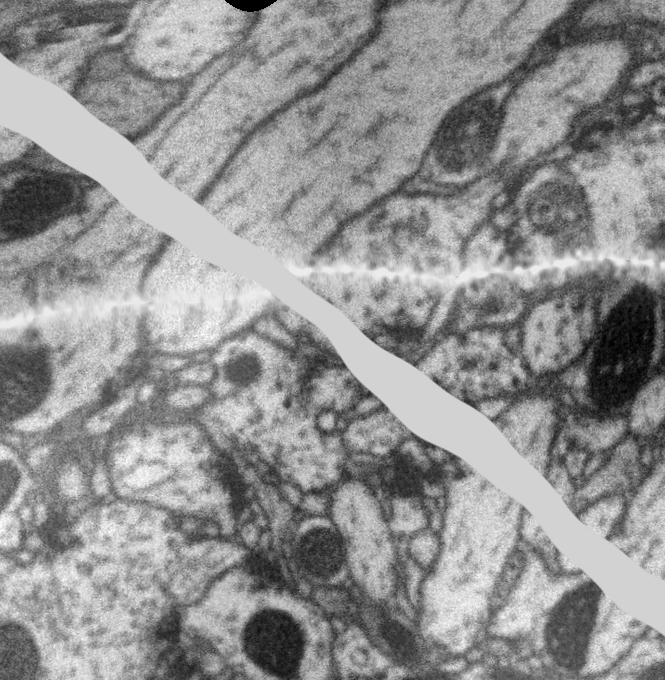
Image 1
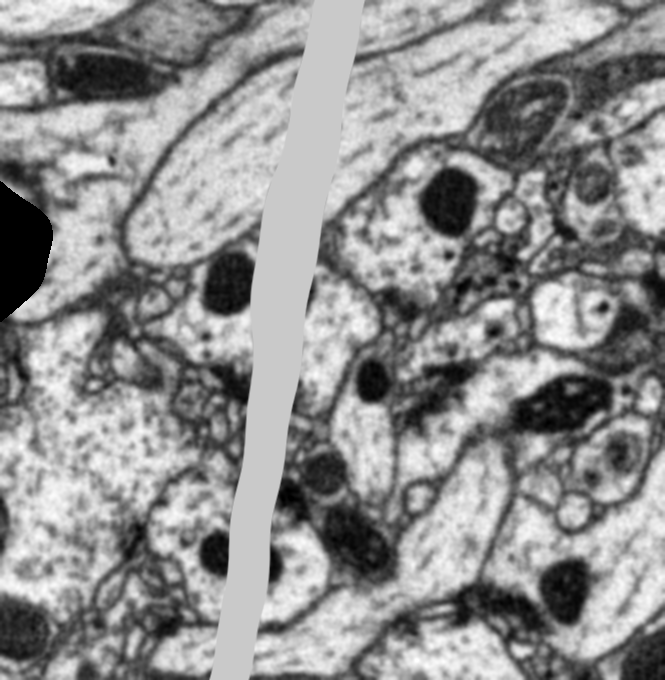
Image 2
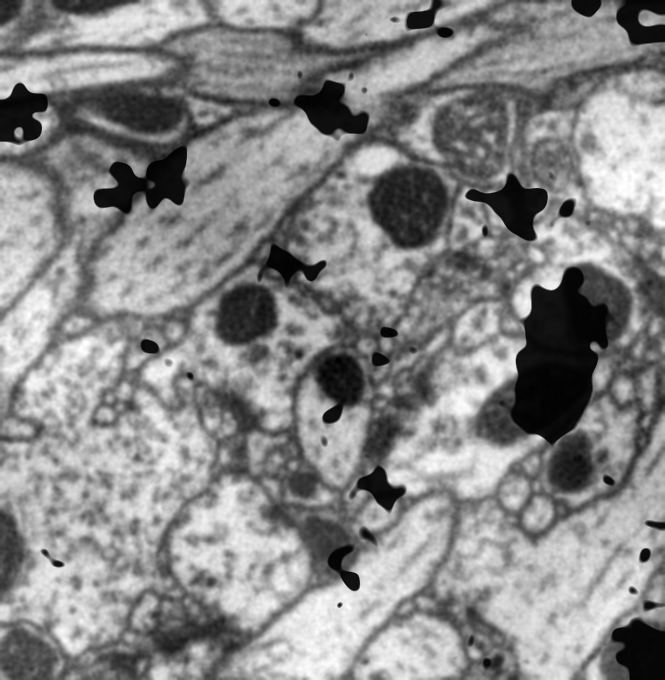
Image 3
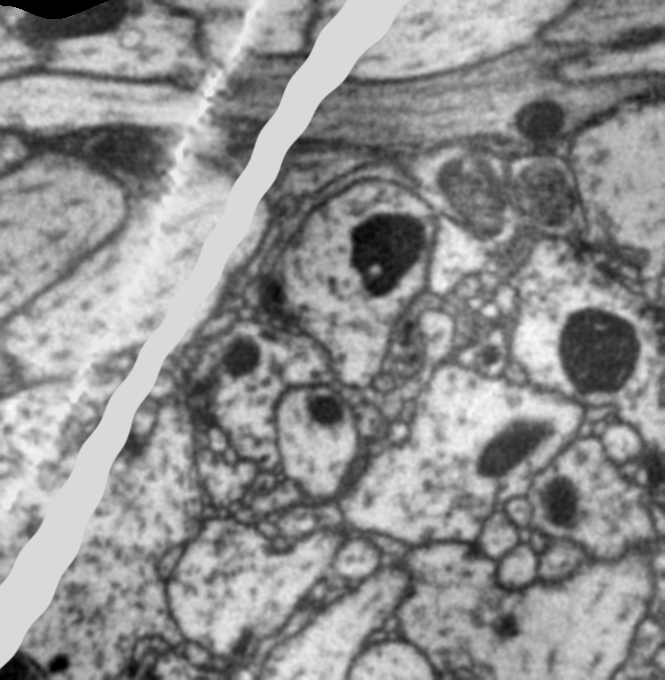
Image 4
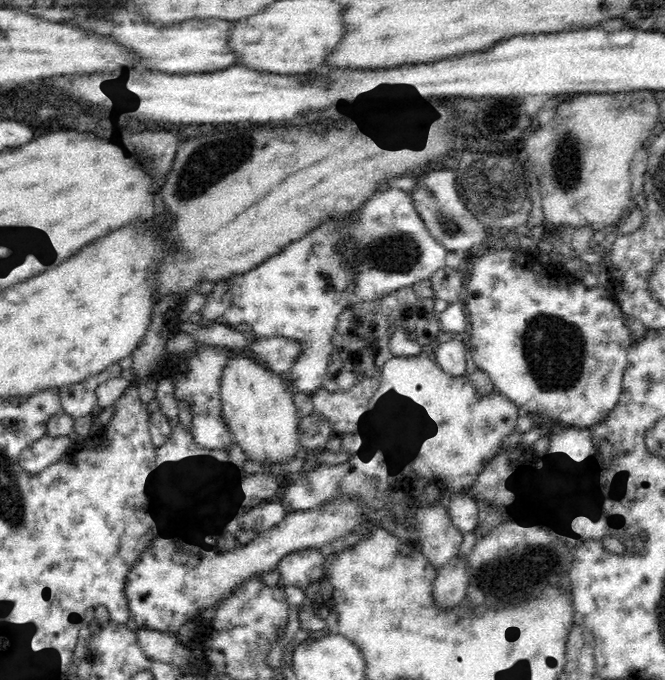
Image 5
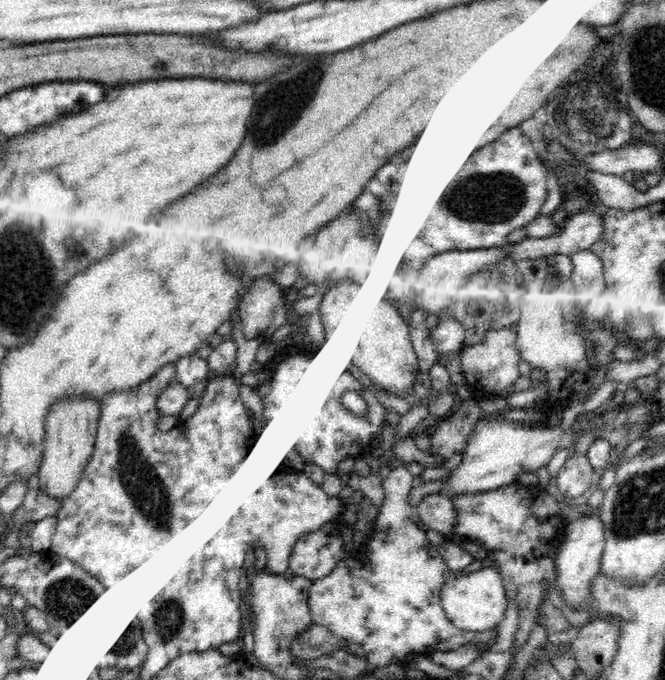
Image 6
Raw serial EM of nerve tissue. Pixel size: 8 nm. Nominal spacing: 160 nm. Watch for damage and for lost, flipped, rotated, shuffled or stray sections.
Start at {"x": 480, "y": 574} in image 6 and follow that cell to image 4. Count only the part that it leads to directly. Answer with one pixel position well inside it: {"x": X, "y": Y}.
{"x": 392, "y": 674}

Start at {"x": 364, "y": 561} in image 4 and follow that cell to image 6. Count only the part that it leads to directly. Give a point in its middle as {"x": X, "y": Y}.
{"x": 436, "y": 509}

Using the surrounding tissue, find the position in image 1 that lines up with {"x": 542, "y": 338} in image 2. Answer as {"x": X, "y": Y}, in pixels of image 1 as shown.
{"x": 544, "y": 359}

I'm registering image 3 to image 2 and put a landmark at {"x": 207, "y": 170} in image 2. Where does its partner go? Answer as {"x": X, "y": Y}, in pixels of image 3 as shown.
{"x": 209, "y": 196}

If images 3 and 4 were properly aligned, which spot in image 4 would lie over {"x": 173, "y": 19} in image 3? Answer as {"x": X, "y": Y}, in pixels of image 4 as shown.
{"x": 128, "y": 52}

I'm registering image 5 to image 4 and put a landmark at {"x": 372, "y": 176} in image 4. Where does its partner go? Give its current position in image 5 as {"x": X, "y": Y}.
{"x": 333, "y": 171}

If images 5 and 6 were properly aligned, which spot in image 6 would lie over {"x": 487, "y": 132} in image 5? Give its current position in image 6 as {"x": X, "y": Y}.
{"x": 575, "y": 61}

